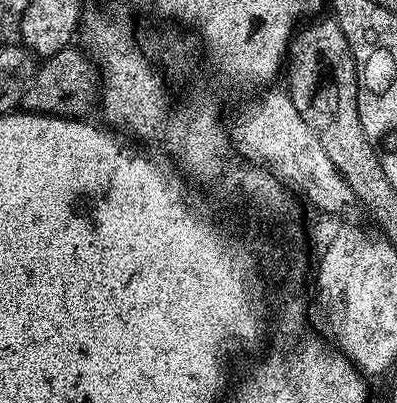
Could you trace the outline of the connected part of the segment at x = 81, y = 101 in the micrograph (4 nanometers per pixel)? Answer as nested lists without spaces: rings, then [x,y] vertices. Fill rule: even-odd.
[[[67,48],[56,55],[45,57],[39,63],[36,78],[26,88],[22,103],[25,111],[33,114],[53,114],[56,118],[83,119],[92,109],[97,109],[98,95],[102,90],[102,75],[99,66],[87,53]]]

